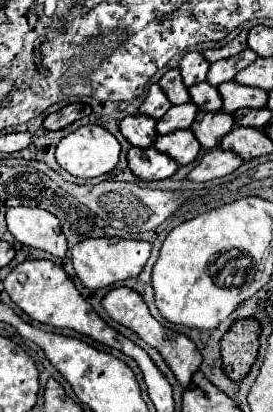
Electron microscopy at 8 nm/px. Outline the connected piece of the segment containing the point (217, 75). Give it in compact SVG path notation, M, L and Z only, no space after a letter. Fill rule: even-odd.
M247 48L247 50L243 50L241 54L229 58L229 60L215 62L215 64L211 64L211 68L209 68L209 72L207 72L207 82L209 82L211 86L219 86L219 84L223 84L223 82L227 82L227 80L233 80L235 74L237 74L239 70L243 70L245 66L249 66L255 58L257 58L257 54Z

